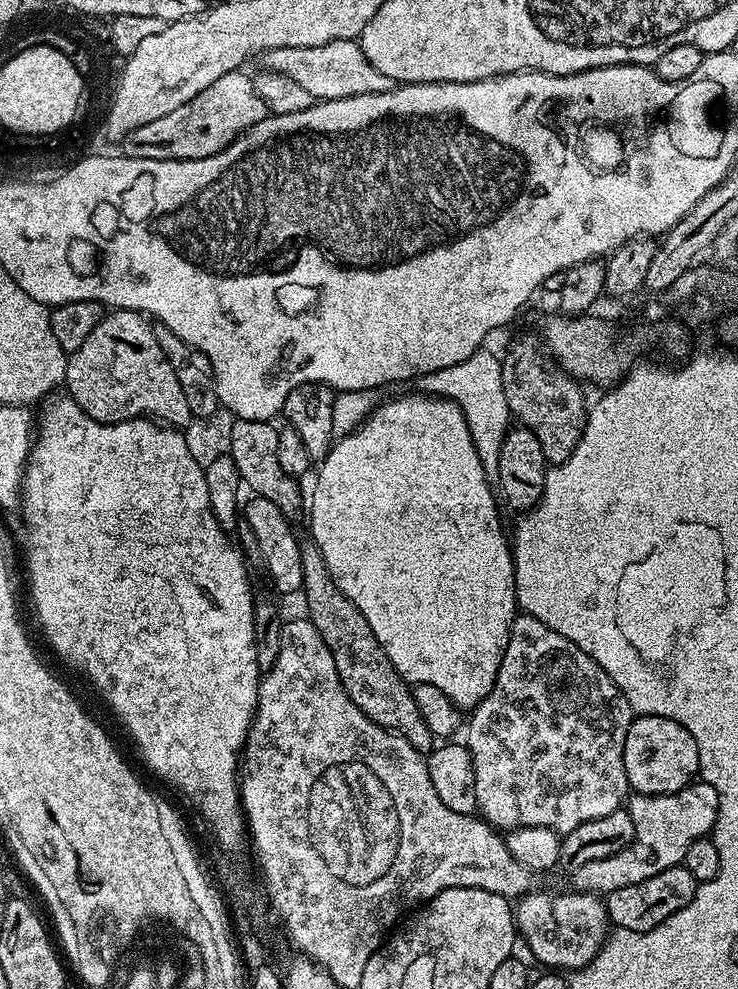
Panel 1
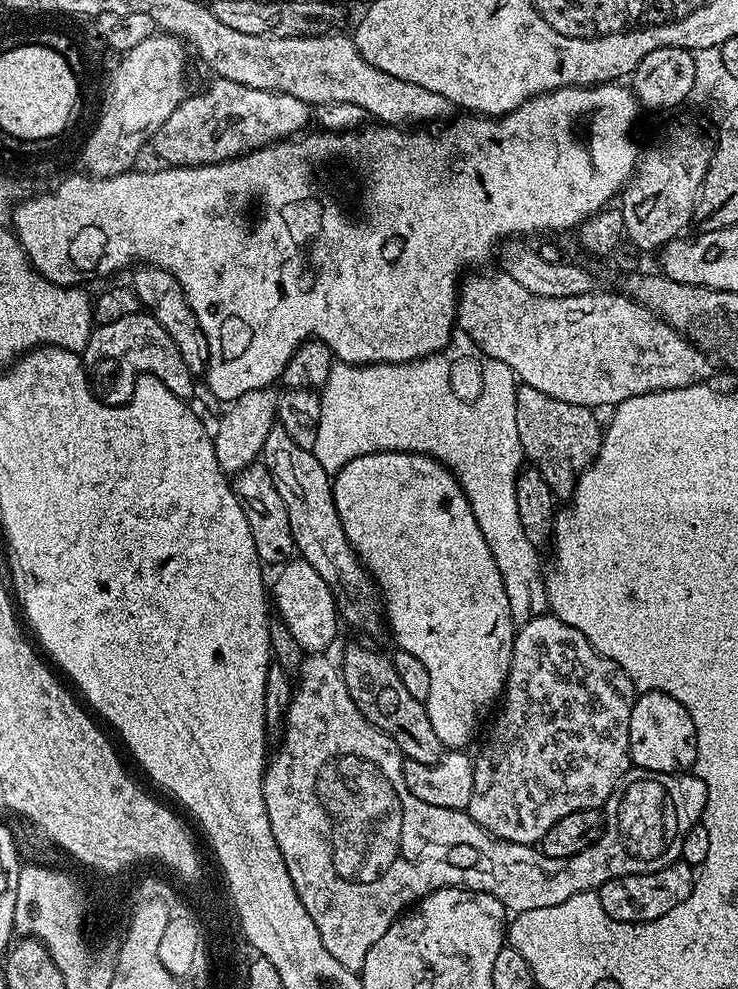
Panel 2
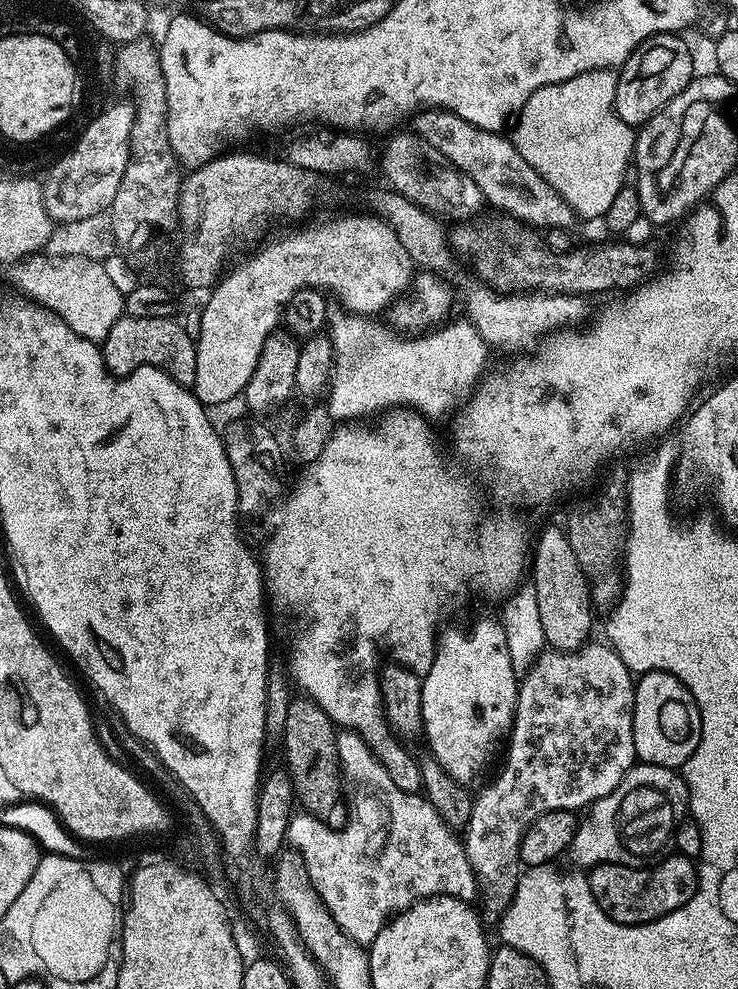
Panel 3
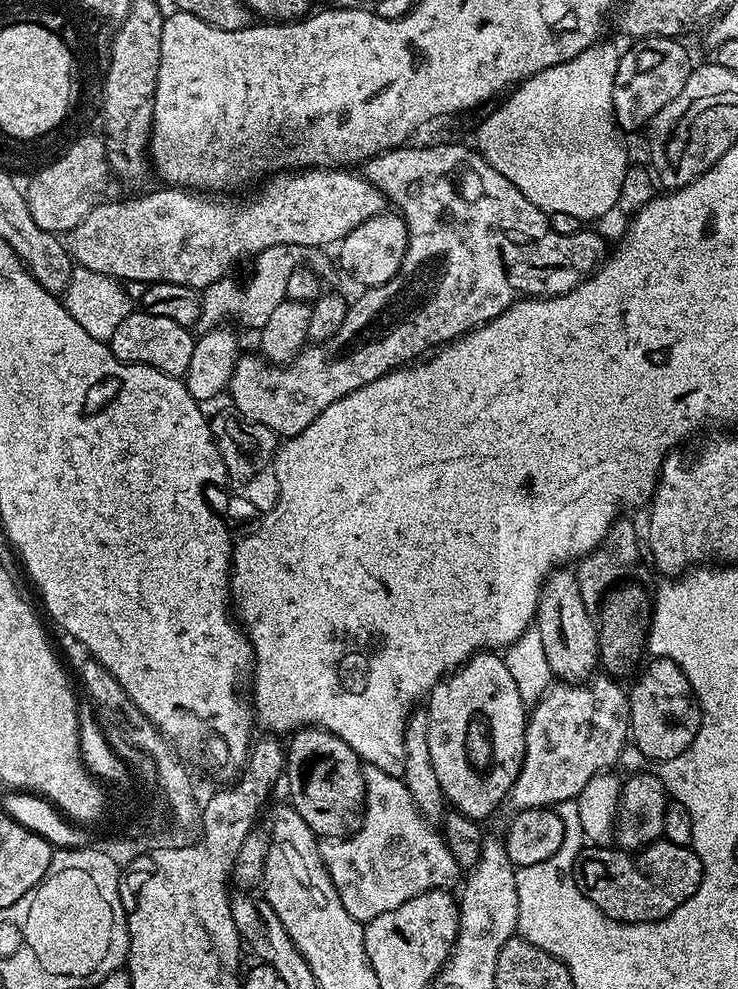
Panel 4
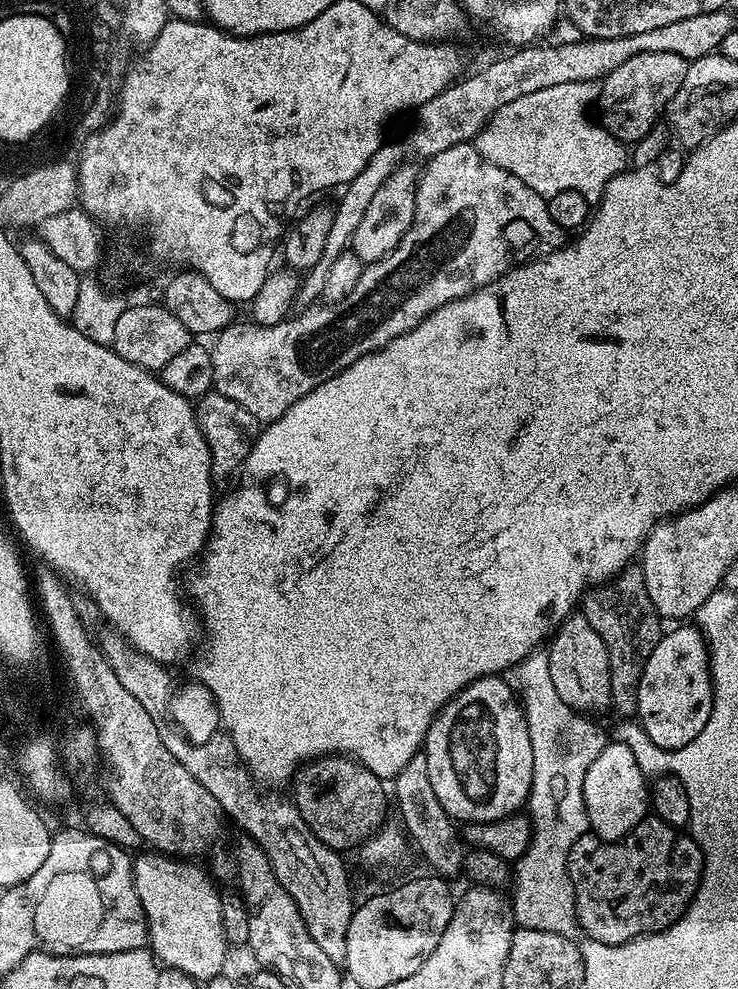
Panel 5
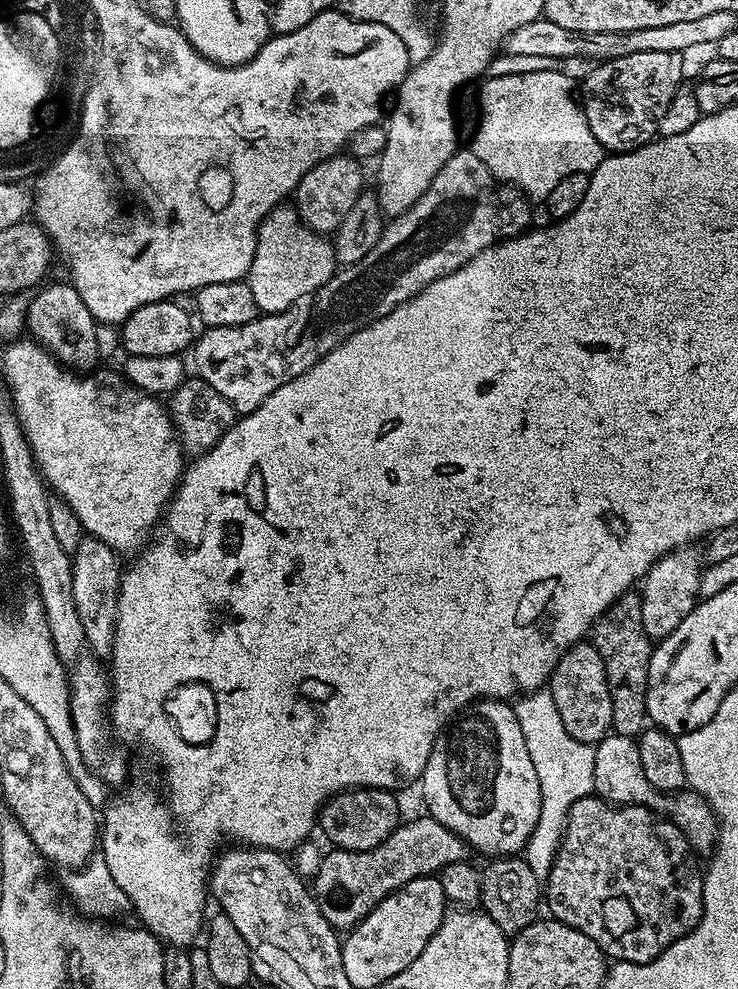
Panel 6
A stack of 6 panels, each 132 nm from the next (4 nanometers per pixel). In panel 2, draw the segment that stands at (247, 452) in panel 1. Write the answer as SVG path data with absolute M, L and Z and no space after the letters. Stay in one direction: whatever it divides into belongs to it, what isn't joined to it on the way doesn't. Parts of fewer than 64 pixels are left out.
M279 422L273 424L270 434L266 434L262 463L274 478L274 486L282 502L286 502L290 534L296 543L299 559L308 562L333 592L339 619L368 636L385 631L386 613L381 604L381 593L342 530L342 522L332 497L333 477L322 470L310 448L294 443Z

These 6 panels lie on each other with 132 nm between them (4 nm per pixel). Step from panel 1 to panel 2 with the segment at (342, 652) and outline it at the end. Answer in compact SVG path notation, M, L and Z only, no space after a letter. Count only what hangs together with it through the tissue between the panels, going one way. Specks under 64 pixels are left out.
M348 644L344 648L344 661L339 661L338 667L354 706L358 706L358 710L377 730L384 732L400 747L400 753L405 758L419 764L439 765L439 760L446 755L442 738L438 738L438 733L434 731L425 701L414 698L403 686L402 679L398 676L398 670L392 665L392 657L388 652L375 652L364 644Z

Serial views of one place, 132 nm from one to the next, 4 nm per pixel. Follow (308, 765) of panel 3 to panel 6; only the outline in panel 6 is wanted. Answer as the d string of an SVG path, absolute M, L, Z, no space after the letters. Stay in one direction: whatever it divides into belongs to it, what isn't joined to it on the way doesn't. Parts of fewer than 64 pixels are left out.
M360 788L347 789L331 797L321 809L318 826L333 843L333 847L348 852L372 850L381 845L402 822L400 808L389 789Z

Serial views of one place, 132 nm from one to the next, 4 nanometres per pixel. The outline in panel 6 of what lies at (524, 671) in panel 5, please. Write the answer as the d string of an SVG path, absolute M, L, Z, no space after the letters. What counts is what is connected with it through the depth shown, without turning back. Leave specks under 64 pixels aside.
M536 689L535 692L521 695L513 703L513 708L522 727L526 750L530 750L534 770L538 770L542 794L540 817L526 845L526 859L534 874L544 878L552 869L556 850L560 847L564 828L568 825L568 810L574 802L591 795L595 789L593 780L596 753L591 745L578 742L567 734L549 689Z

